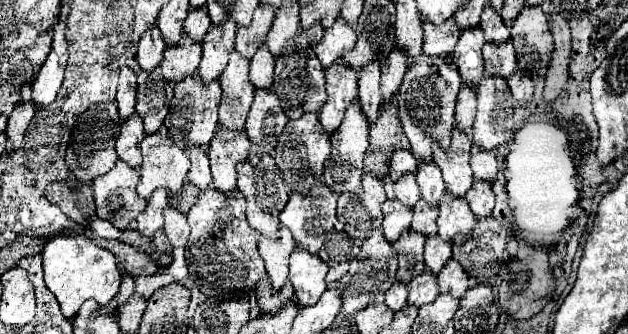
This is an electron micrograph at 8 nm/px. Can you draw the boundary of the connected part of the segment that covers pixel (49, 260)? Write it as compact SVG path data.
M59 232L57 236L49 238L43 248L43 270L45 284L59 300L65 318L73 318L81 304L89 298L95 298L101 306L105 306L117 294L121 284L115 254L97 246L97 242L85 234L73 236L69 232Z

